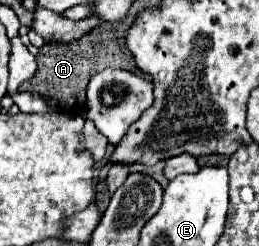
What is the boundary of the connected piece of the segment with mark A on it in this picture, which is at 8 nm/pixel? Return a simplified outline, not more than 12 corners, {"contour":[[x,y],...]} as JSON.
{"contour":[[103,21],[76,42],[44,44],[18,92],[84,112],[104,68],[140,72],[124,24]]}

